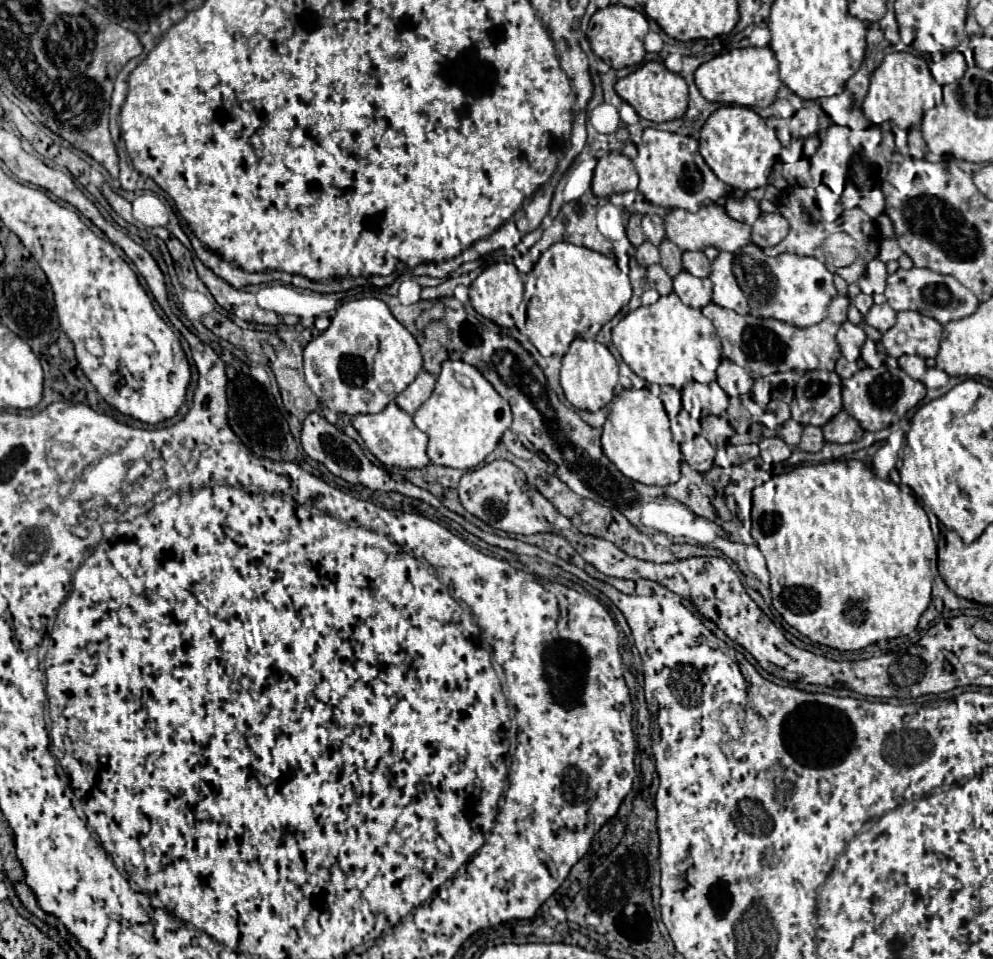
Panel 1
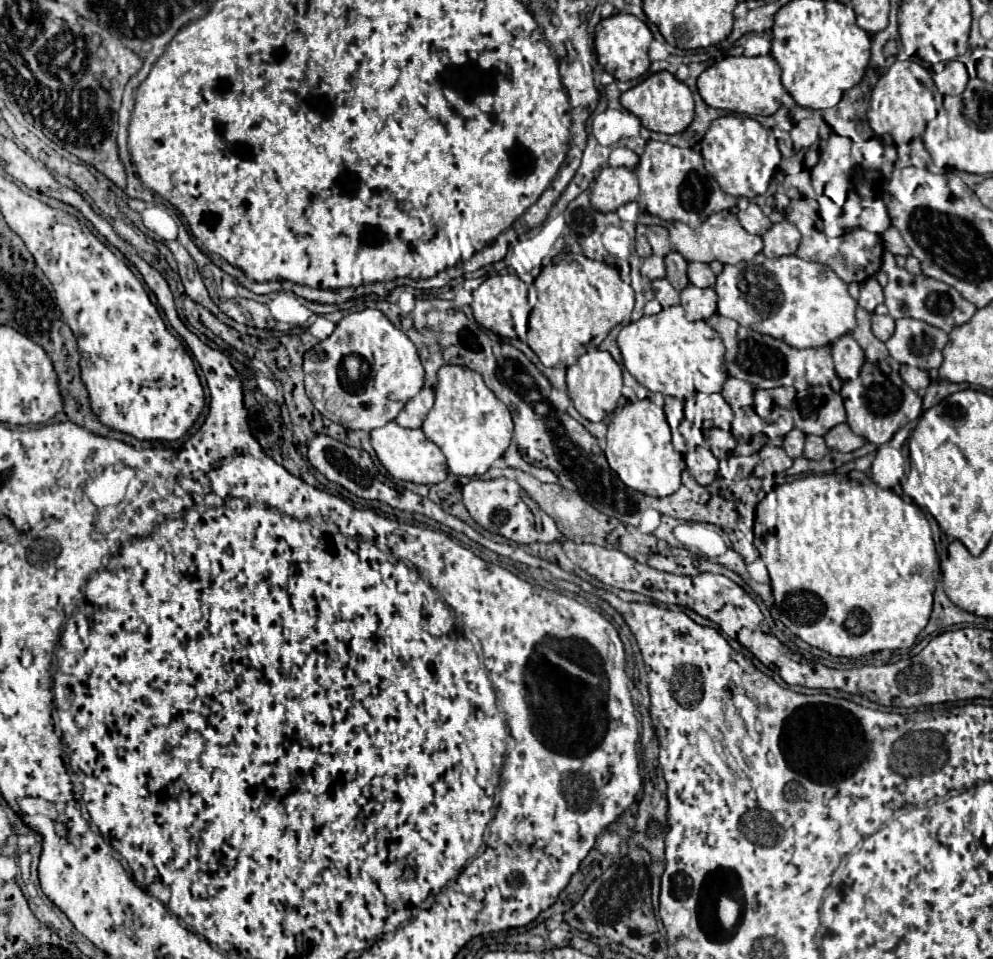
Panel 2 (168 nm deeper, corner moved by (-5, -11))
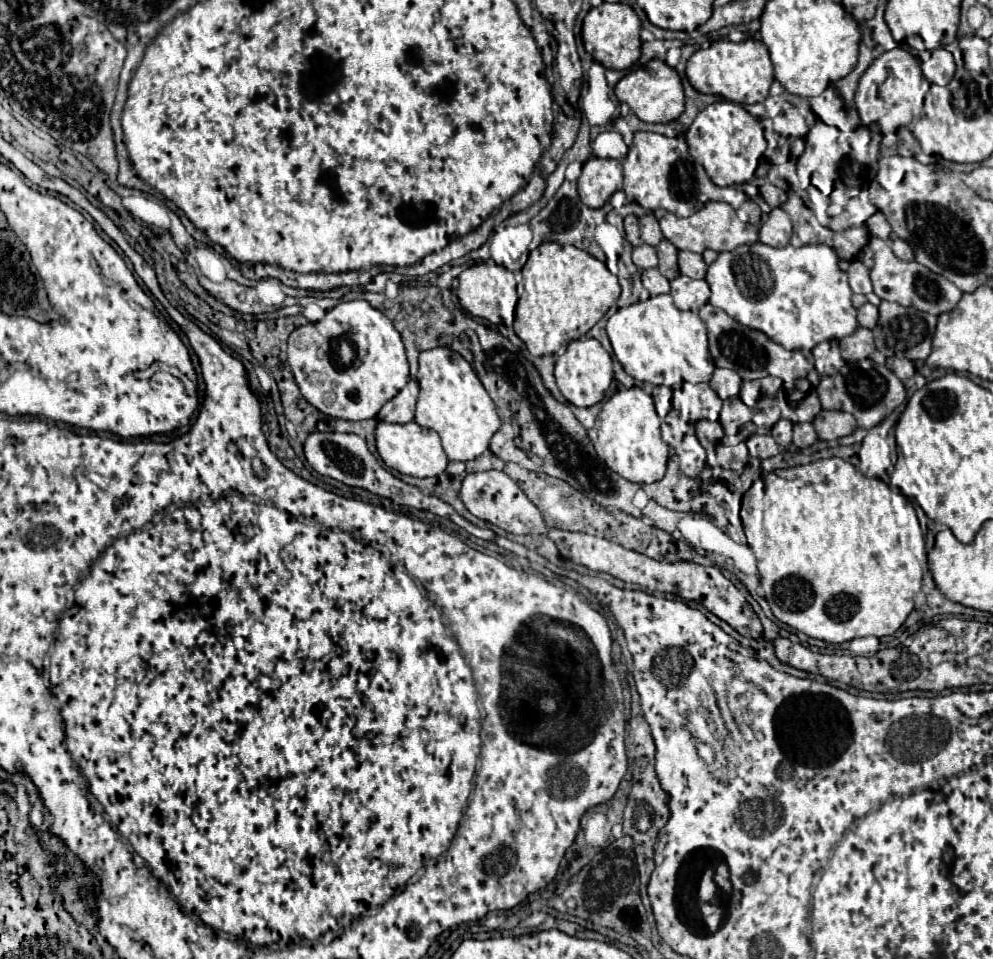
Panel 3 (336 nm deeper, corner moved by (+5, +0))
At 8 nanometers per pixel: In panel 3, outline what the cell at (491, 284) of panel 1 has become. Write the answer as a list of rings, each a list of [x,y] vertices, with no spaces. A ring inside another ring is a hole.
[[[474,264],[458,276],[458,282],[460,284],[458,284],[456,294],[458,294],[460,306],[464,310],[468,310],[472,316],[486,318],[488,322],[492,322],[496,326],[504,324],[512,332],[518,294],[516,294],[516,278],[510,270],[506,270],[504,266],[498,266],[498,264]]]

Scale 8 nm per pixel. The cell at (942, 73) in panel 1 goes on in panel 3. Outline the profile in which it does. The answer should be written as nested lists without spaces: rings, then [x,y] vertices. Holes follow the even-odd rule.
[[[936,48],[930,56],[930,60],[922,62],[922,72],[926,80],[938,86],[946,86],[954,76],[954,58],[948,50]]]

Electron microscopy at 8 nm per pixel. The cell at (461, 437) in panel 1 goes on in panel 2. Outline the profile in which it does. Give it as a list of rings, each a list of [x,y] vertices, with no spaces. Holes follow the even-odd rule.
[[[462,365],[440,367],[434,393],[434,407],[420,429],[442,449],[448,459],[450,473],[466,477],[484,475],[492,463],[504,455],[512,441],[514,423],[508,407],[484,385],[476,371]]]

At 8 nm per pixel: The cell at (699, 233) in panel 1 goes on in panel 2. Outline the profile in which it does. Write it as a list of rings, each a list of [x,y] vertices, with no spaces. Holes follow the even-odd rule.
[[[720,211],[710,215],[700,227],[692,229],[686,223],[674,221],[668,225],[670,231],[670,243],[672,247],[686,259],[686,261],[700,261],[700,263],[712,263],[712,261],[720,261],[720,263],[740,263],[740,261],[750,261],[754,259],[756,253],[762,251],[762,239],[758,235],[750,235],[748,231],[744,231],[744,227],[740,227],[740,221],[736,219],[736,215],[732,211]]]

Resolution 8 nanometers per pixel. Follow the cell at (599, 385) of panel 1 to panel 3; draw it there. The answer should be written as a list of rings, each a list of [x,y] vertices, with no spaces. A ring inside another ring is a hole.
[[[580,338],[568,344],[566,352],[558,356],[556,360],[556,384],[562,392],[562,396],[580,408],[588,408],[598,404],[604,398],[604,392],[608,390],[612,382],[612,358],[610,354],[602,348],[602,344],[594,338]]]

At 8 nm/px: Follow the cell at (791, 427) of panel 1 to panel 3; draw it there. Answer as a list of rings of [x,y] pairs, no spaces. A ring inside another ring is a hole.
[[[778,420],[772,428],[772,438],[778,442],[778,444],[790,444],[792,442],[792,422],[790,420]]]

